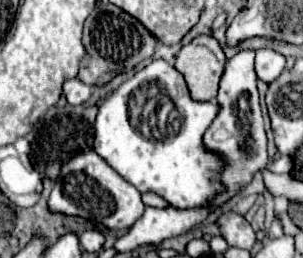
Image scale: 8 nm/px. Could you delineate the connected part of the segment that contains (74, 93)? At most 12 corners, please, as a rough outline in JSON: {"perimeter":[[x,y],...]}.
{"perimeter":[[80,79],[64,83],[64,97],[70,105],[82,105],[92,95]]}

